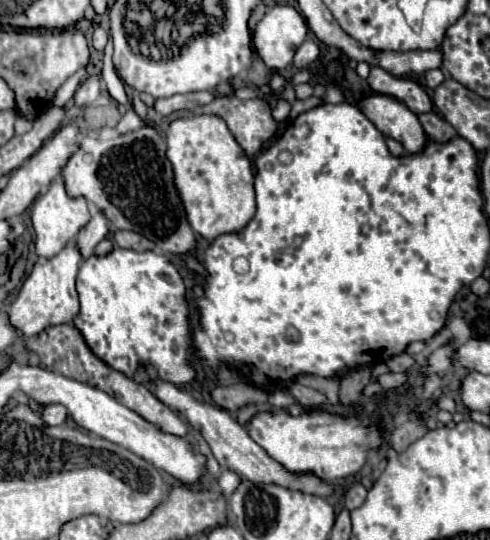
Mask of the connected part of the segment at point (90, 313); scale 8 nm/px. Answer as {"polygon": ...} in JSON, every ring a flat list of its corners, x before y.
{"polygon":[[114,248,106,256,92,256,80,264,76,290,80,294,80,312,72,320,74,328,82,334,88,348,110,368,132,378,138,366,152,364,158,370,158,376,178,388,190,386,196,378,196,370,188,364,188,350,192,346,190,320,188,320,188,302,186,302,186,284,178,274,176,266,168,262,166,256,148,252,134,252]]}

